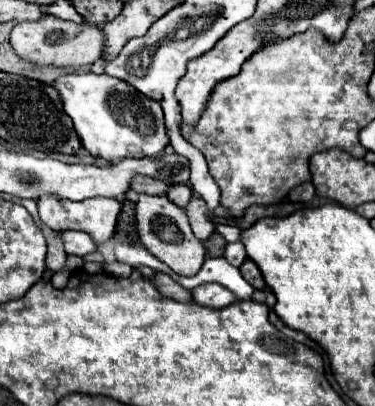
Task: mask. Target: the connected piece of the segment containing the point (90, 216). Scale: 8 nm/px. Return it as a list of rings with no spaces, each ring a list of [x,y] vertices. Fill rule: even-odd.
[[[41,196],[37,200],[37,210],[39,210],[39,218],[41,222],[51,228],[53,232],[65,232],[65,230],[83,230],[87,232],[97,246],[101,246],[103,242],[107,242],[115,230],[117,224],[117,216],[121,210],[121,202],[115,198],[105,198],[105,196],[97,196],[97,198],[87,198],[81,202],[73,202],[73,200],[61,200],[55,196]]]

